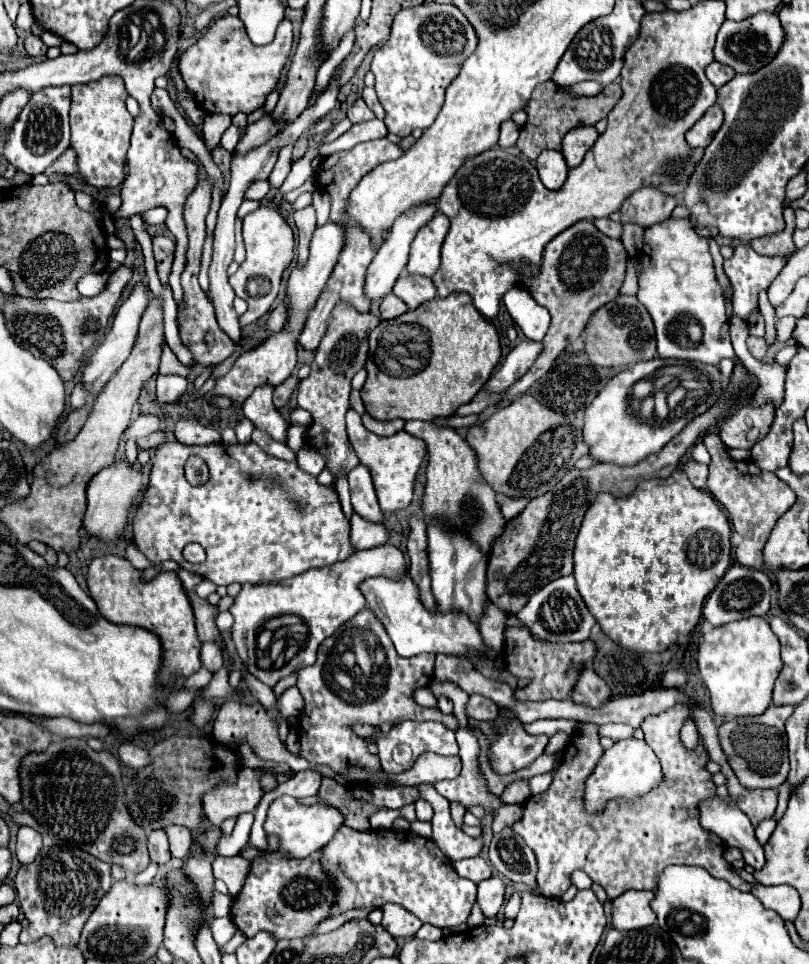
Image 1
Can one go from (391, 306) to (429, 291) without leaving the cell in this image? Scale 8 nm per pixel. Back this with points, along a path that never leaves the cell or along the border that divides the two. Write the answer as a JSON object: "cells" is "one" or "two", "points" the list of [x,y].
{"cells":"two","points":[[392,293],[395,294],[395,296],[401,298],[401,300],[403,300],[403,302],[405,302],[405,304],[407,304],[407,306],[410,309]]}

